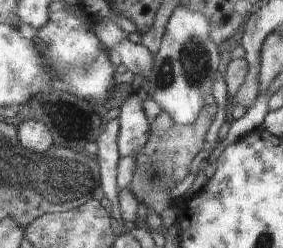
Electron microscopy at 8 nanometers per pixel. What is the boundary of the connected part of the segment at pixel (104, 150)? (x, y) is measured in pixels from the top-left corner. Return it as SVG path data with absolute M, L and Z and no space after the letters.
M118 119L109 120L104 130L97 136L98 150L95 155L100 164L100 187L105 195L105 204L114 221L123 223L116 184L119 173Z

